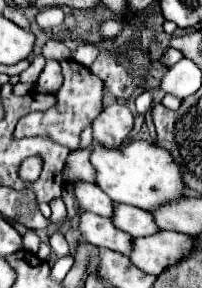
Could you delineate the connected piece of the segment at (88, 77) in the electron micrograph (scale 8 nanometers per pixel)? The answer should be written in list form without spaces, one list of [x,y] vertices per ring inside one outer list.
[[[62,60],[62,76],[64,76],[64,84],[62,88],[56,92],[56,106],[44,110],[44,112],[30,112],[26,116],[22,116],[16,124],[16,136],[24,138],[24,136],[48,136],[54,142],[70,148],[70,150],[78,150],[80,146],[80,132],[92,124],[92,120],[102,112],[102,80],[94,74],[90,74],[90,70],[74,60]]]

